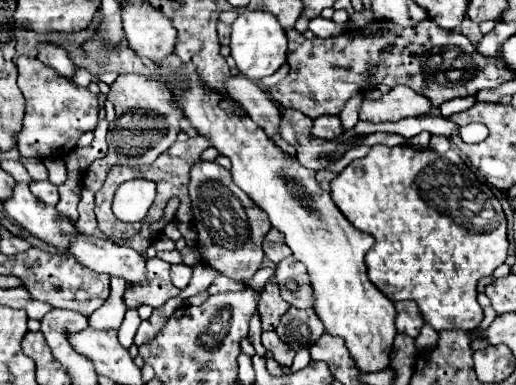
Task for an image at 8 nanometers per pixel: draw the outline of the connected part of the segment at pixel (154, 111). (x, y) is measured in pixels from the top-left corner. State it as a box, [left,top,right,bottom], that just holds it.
[77,74,183,238]

